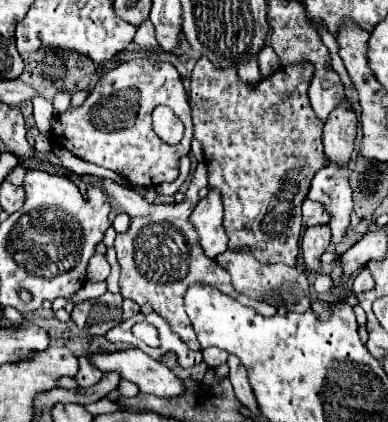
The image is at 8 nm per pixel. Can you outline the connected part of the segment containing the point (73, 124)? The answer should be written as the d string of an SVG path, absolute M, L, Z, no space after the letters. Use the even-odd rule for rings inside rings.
M131 59L113 71L107 71L79 109L67 109L65 113L55 115L51 121L51 135L75 157L115 171L135 187L157 187L165 181L177 179L179 159L189 153L193 139L189 95L173 63ZM157 105L171 107L183 121L185 135L179 145L161 141L153 131L151 113Z

